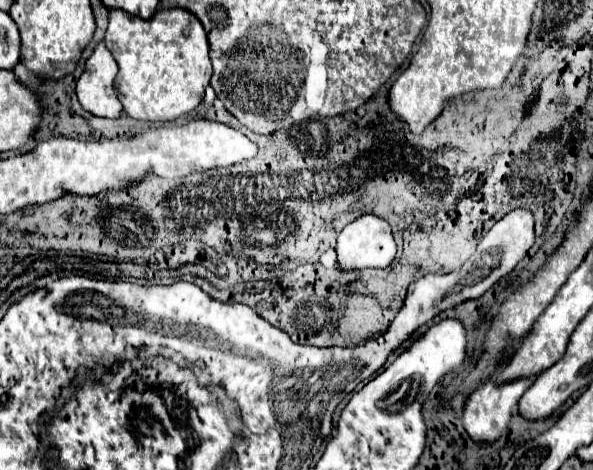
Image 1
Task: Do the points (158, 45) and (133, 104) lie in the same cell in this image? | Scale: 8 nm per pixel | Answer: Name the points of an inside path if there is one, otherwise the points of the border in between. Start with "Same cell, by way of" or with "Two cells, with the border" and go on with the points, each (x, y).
Same cell, by way of (142, 63), (132, 102)

